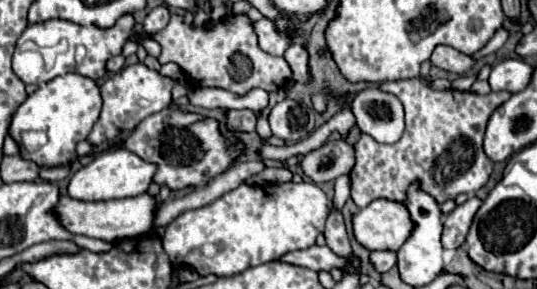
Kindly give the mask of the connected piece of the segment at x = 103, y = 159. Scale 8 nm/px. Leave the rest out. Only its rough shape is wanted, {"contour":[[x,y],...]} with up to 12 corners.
{"contour":[[127,149],[95,157],[69,181],[79,201],[137,197],[155,165]]}

